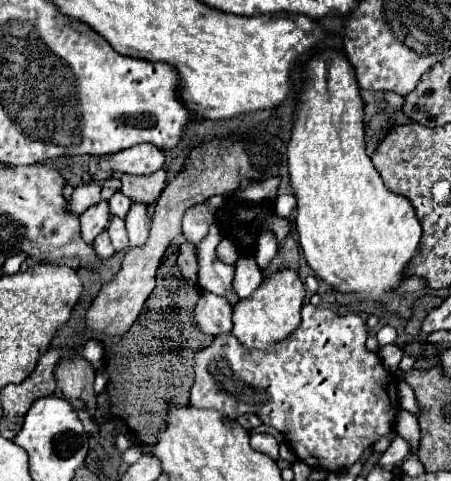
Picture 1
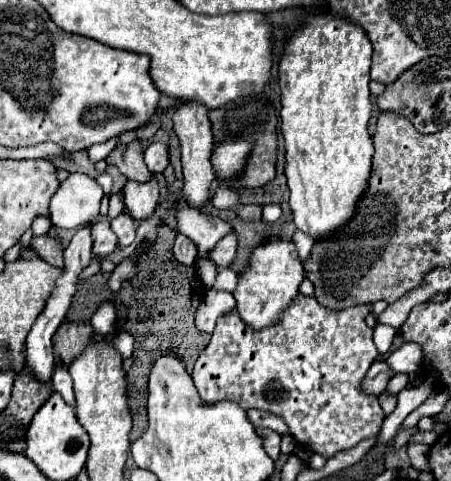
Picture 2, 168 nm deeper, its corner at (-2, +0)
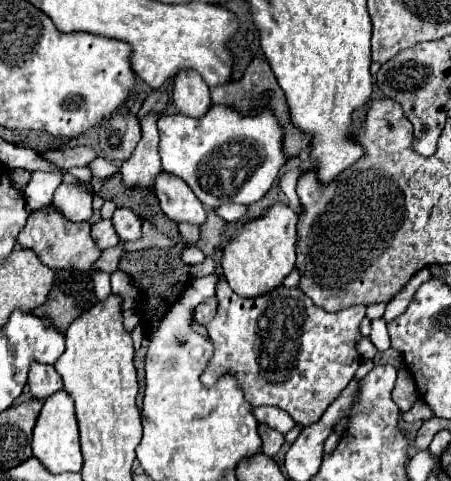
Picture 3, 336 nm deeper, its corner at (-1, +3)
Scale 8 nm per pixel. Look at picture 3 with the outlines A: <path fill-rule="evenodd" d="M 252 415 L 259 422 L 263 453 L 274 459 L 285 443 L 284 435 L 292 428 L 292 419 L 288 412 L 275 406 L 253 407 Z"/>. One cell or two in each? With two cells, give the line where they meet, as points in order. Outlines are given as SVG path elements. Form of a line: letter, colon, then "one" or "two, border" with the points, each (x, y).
A: two, border (259, 423), (263, 422), (284, 434)

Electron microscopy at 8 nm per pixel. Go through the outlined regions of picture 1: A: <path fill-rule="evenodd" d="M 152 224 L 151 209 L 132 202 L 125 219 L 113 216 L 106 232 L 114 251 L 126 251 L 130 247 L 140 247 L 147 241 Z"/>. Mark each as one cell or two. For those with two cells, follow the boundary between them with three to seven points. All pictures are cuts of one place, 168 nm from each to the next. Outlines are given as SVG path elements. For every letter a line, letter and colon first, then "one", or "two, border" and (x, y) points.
A: two, border (124, 219), (128, 244), (130, 246)

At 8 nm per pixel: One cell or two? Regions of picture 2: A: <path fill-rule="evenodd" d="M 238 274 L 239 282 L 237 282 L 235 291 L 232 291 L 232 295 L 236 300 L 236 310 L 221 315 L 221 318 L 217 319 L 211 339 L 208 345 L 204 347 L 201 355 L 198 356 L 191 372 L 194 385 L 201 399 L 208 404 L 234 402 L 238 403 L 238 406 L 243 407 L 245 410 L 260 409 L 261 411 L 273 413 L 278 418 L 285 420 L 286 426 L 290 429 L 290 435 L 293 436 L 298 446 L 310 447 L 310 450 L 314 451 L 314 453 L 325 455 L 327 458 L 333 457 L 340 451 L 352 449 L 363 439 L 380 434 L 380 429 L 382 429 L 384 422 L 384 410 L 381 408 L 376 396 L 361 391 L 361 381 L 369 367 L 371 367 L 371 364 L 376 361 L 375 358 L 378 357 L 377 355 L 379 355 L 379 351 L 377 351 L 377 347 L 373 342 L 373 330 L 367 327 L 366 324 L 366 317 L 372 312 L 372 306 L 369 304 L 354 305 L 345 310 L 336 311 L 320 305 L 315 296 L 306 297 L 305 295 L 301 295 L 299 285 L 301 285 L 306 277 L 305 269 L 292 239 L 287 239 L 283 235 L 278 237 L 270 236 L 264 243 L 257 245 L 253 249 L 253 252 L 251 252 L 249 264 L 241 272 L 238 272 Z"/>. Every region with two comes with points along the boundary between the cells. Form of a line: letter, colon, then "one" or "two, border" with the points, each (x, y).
A: two, border (299, 293), (291, 299), (274, 322), (262, 329), (254, 329), (247, 325), (236, 310)

